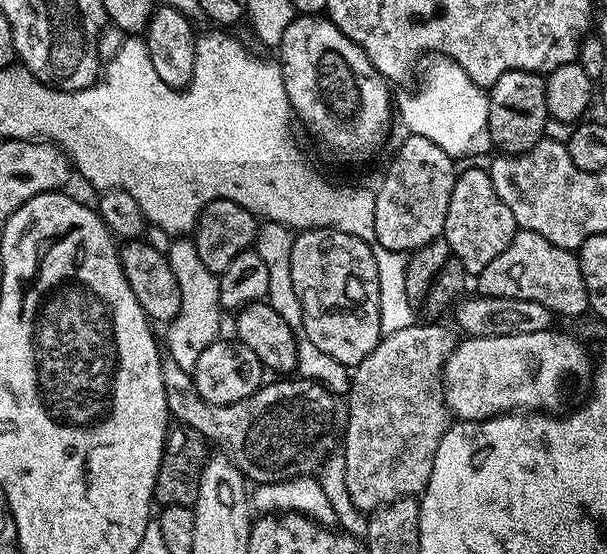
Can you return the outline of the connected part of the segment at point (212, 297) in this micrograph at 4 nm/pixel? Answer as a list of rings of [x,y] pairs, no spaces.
[[[188,237],[175,238],[168,251],[168,264],[178,279],[180,291],[179,311],[167,324],[166,341],[164,347],[166,353],[173,357],[182,368],[192,370],[196,366],[198,357],[202,351],[216,342],[219,336],[220,315],[220,283],[217,274],[206,269],[198,257],[195,242]]]

